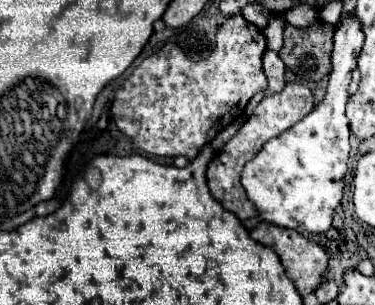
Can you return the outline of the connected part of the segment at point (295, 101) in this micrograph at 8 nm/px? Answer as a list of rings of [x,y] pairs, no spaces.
[[[288,83],[282,93],[274,93],[270,97],[264,97],[258,103],[258,107],[254,109],[252,117],[240,127],[240,131],[210,161],[206,175],[208,175],[208,187],[210,187],[212,197],[216,197],[216,201],[220,201],[222,207],[228,209],[228,211],[232,211],[240,221],[256,217],[256,209],[248,201],[248,197],[246,197],[246,193],[244,193],[244,189],[240,185],[240,173],[242,173],[246,161],[250,161],[252,157],[256,157],[256,153],[262,149],[262,145],[268,139],[278,137],[288,127],[292,127],[294,123],[302,121],[312,109],[314,109],[312,91],[308,87],[304,87],[304,85],[300,85],[300,83]]]

